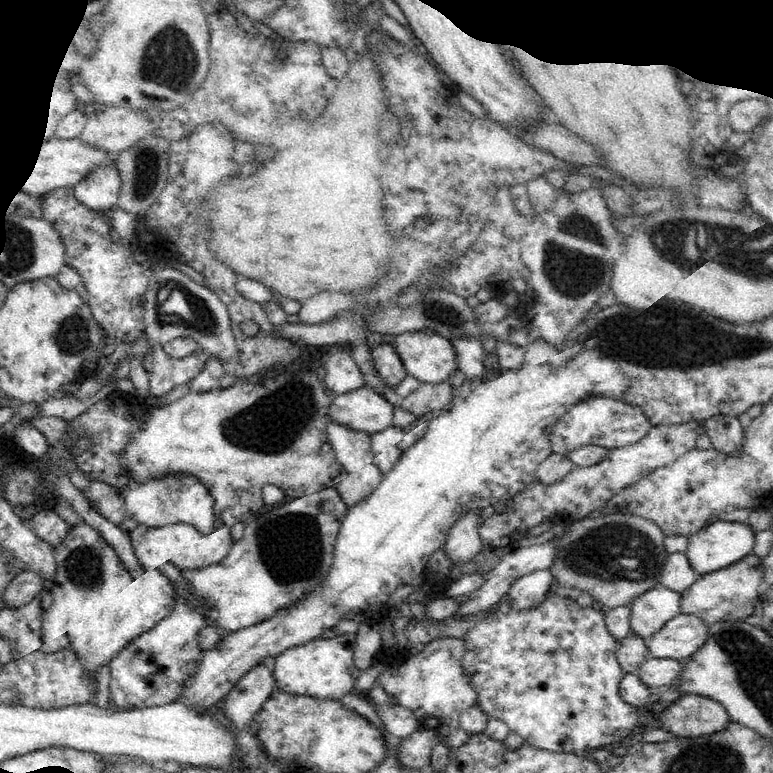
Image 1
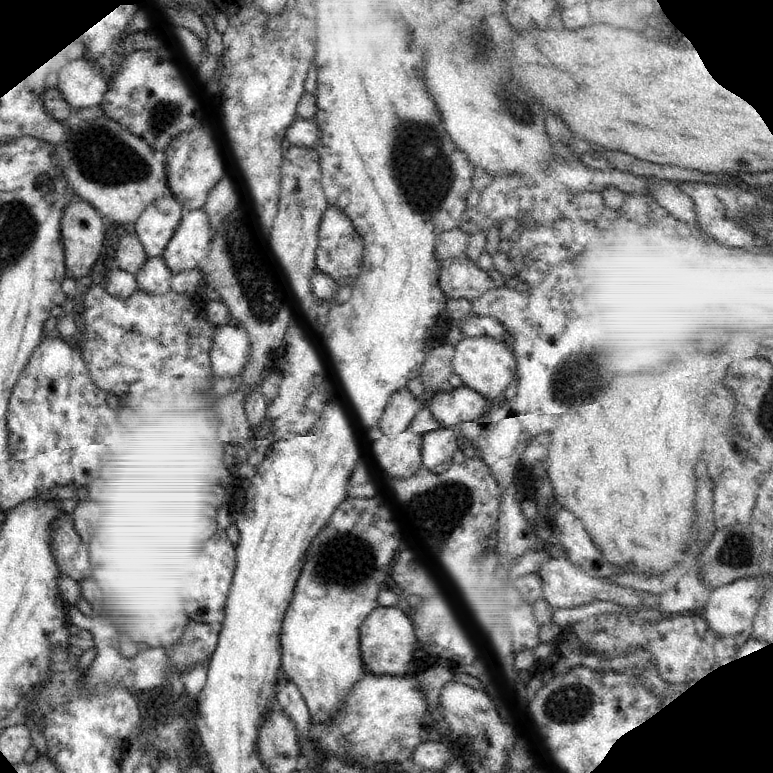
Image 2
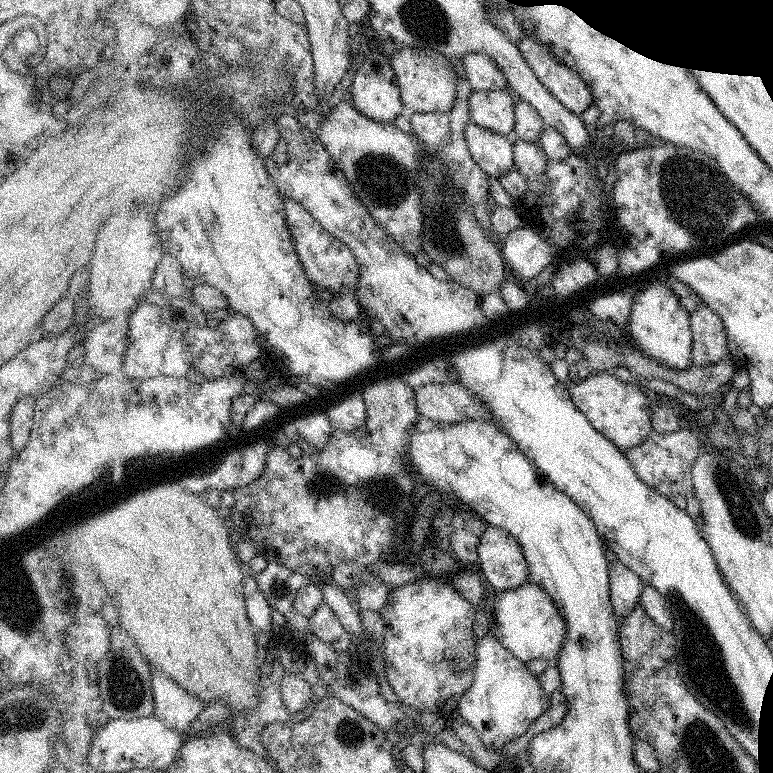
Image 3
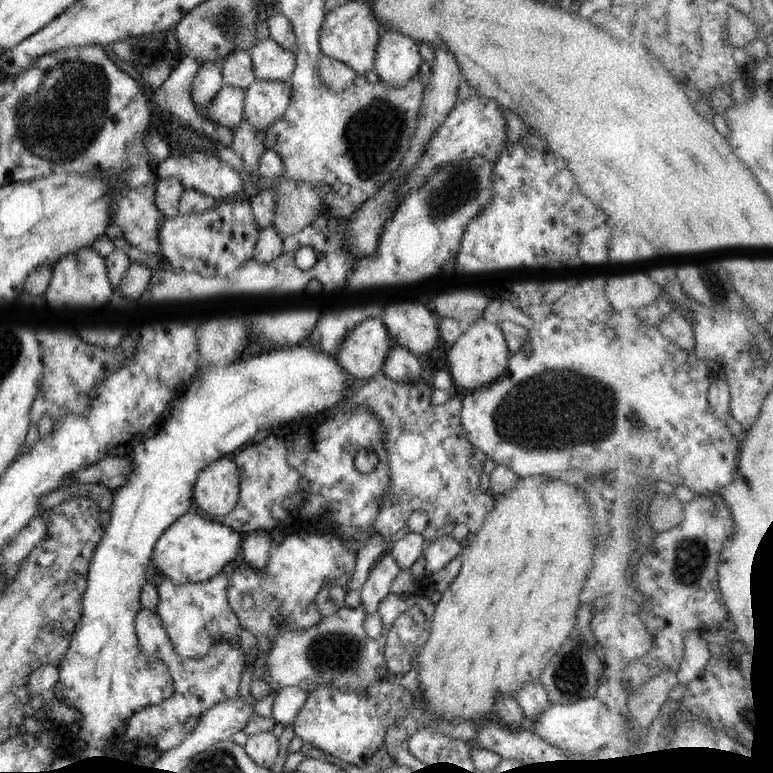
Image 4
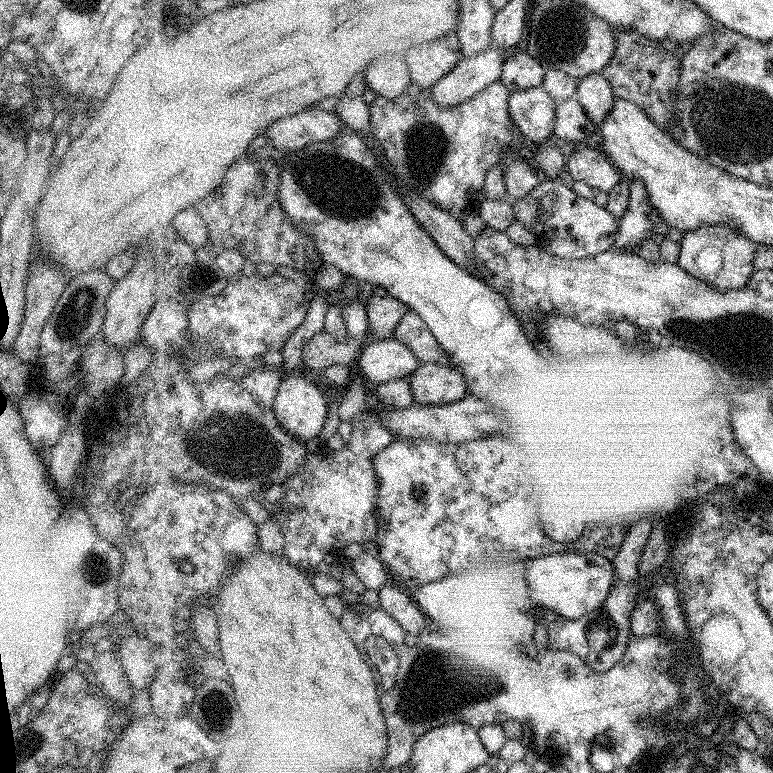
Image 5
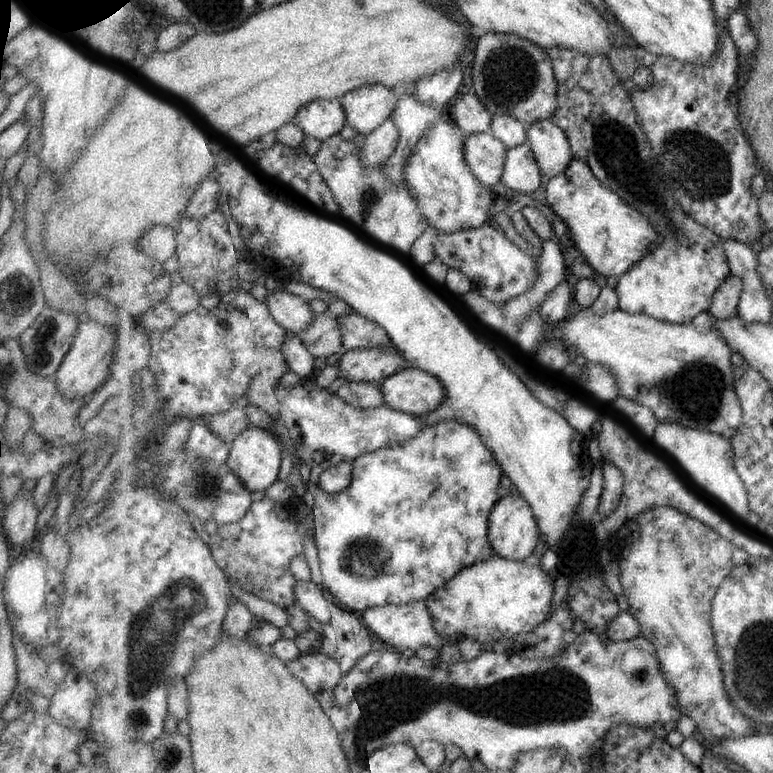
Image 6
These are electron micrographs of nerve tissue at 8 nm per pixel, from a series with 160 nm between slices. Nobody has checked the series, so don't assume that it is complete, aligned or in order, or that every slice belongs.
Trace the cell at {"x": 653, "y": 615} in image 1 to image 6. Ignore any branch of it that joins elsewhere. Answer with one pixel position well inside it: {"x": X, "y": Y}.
{"x": 488, "y": 155}

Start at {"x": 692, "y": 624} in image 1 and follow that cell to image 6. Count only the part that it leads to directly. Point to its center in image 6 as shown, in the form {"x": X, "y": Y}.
{"x": 470, "y": 114}

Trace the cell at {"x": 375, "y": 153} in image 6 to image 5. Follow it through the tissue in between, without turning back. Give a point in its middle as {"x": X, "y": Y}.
{"x": 473, "y": 74}

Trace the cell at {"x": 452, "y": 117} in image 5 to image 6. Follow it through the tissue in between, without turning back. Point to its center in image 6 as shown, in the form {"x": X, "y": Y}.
{"x": 384, "y": 217}

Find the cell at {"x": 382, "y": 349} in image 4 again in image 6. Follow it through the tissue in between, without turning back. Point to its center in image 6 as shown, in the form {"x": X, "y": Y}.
{"x": 410, "y": 390}

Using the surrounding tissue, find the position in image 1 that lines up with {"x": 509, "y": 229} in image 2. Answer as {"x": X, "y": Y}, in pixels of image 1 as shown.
{"x": 536, "y": 287}

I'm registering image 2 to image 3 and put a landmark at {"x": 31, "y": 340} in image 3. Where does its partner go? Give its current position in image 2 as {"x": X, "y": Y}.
{"x": 641, "y": 165}

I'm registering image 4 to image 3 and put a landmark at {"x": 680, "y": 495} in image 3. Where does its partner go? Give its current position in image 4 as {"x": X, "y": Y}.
{"x": 38, "y": 394}

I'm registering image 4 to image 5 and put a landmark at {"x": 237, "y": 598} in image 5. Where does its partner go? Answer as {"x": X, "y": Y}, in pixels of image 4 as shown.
{"x": 547, "y": 575}

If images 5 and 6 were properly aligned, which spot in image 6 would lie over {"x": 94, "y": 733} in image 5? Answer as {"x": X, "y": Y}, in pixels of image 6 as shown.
{"x": 45, "y": 769}

